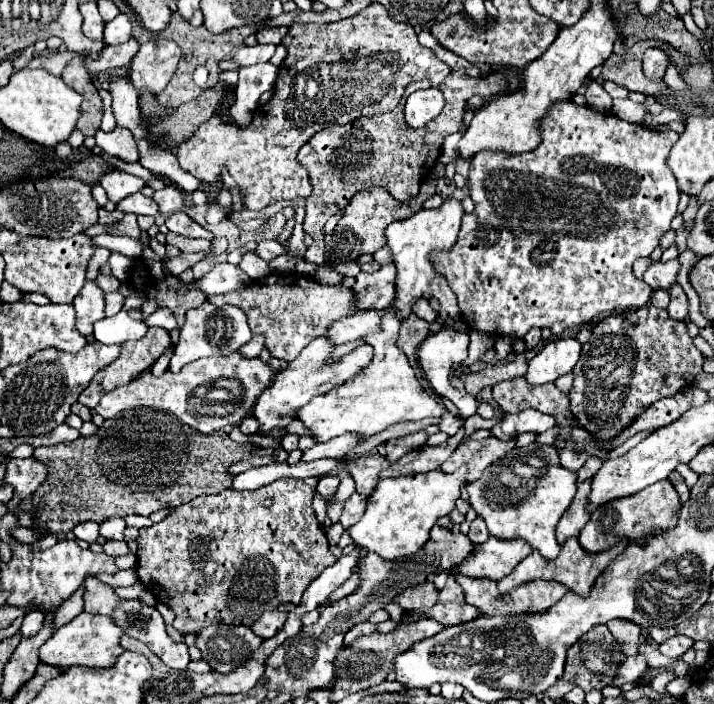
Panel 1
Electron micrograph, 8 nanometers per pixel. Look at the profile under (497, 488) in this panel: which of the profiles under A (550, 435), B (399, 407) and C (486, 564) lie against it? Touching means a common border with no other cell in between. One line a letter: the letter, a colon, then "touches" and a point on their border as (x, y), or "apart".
A: touches (542, 444)
B: apart
C: touches (512, 539)

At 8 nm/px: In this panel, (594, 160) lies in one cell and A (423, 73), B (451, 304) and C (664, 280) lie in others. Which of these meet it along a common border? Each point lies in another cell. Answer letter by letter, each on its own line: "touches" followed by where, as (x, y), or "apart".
A: apart
B: touches (444, 274)
C: touches (648, 285)

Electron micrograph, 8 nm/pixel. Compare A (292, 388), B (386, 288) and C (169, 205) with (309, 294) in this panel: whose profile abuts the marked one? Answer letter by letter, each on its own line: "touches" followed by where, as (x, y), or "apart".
A: touches (306, 345)
B: touches (356, 297)
C: apart

